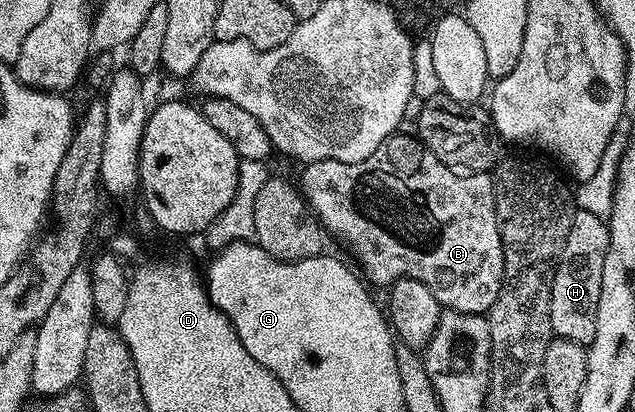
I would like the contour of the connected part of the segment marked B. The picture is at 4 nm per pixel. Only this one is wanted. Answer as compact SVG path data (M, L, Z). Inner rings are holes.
M395 134L390 136L376 150L376 154L364 158L364 162L345 164L335 160L309 161L303 167L306 169L302 172L300 191L309 204L311 211L314 212L325 228L325 231L329 235L331 232L332 235L339 236L348 247L354 248L354 256L358 259L359 264L357 264L357 267L359 269L362 267L366 271L367 277L365 276L365 279L367 281L375 280L376 283L383 284L383 286L395 284L397 280L424 282L424 286L428 286L428 290L432 290L432 294L438 299L443 309L451 312L472 314L473 316L485 314L490 311L492 302L496 302L496 298L500 294L502 275L504 274L504 250L502 249L502 239L500 238L498 219L496 218L496 202L494 201L494 177L490 172L459 174L455 169L449 168L444 162L440 162L440 158L436 158L436 154L432 154L432 150L425 148L421 140L413 135L410 135L411 137L402 135Z

